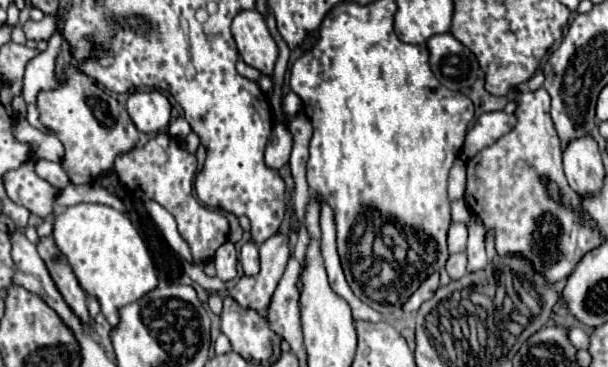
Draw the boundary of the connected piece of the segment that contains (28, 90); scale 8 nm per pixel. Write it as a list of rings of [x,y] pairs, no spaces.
[[[55,30],[53,36],[49,38],[47,50],[27,64],[23,78],[23,98],[27,104],[37,102],[37,92],[45,88],[57,88],[59,78],[55,76],[55,58],[61,52],[61,44],[63,36],[59,30]]]

